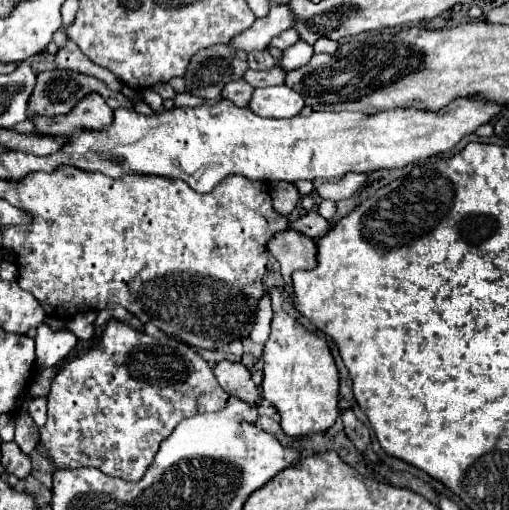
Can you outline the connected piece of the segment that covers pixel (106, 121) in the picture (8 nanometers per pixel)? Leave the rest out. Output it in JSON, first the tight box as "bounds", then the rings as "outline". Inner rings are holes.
{"bounds":[34,92,112,138],"outline":[[[92,92],[84,96],[66,116],[34,116],[34,126],[40,134],[68,138],[70,134],[80,130],[102,130],[110,126],[112,120],[112,108],[104,102],[104,98],[98,92]]]}

